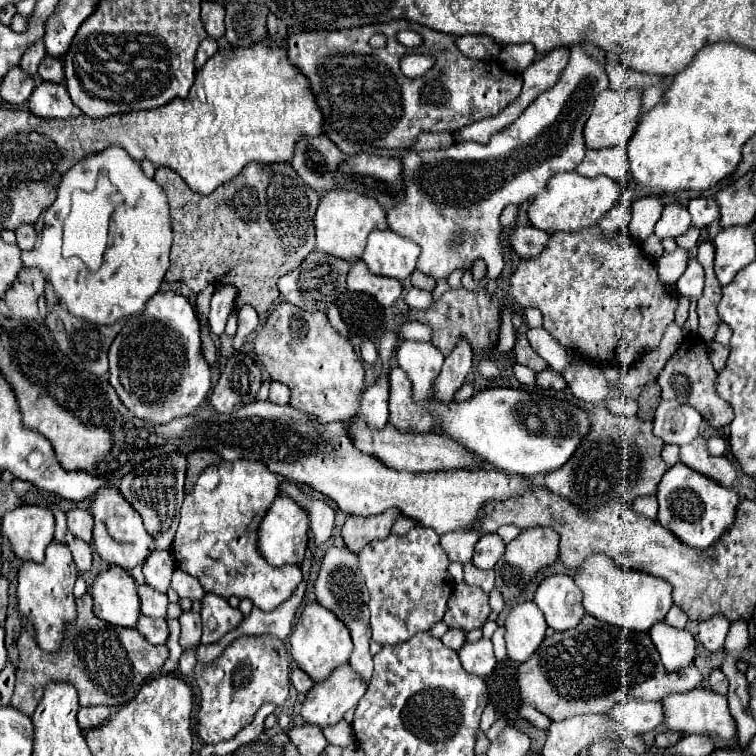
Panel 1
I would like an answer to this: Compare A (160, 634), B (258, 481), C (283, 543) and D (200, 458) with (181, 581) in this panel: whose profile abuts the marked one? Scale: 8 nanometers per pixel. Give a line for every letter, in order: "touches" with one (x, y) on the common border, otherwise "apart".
A: apart
B: touches (193, 576)
C: apart
D: apart

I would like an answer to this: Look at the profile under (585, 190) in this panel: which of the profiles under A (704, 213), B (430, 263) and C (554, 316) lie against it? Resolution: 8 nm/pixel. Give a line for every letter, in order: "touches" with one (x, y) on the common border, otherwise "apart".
A: apart
B: touches (548, 180)
C: touches (573, 231)

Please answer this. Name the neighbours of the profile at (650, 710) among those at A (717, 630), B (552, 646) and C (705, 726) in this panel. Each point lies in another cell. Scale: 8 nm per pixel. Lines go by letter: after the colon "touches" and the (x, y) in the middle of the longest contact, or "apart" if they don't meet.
A: apart
B: touches (636, 699)
C: touches (662, 714)

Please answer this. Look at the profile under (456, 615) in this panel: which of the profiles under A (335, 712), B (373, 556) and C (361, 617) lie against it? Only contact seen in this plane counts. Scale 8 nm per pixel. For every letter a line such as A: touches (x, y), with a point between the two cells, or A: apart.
A: apart
B: touches (448, 600)
C: apart

